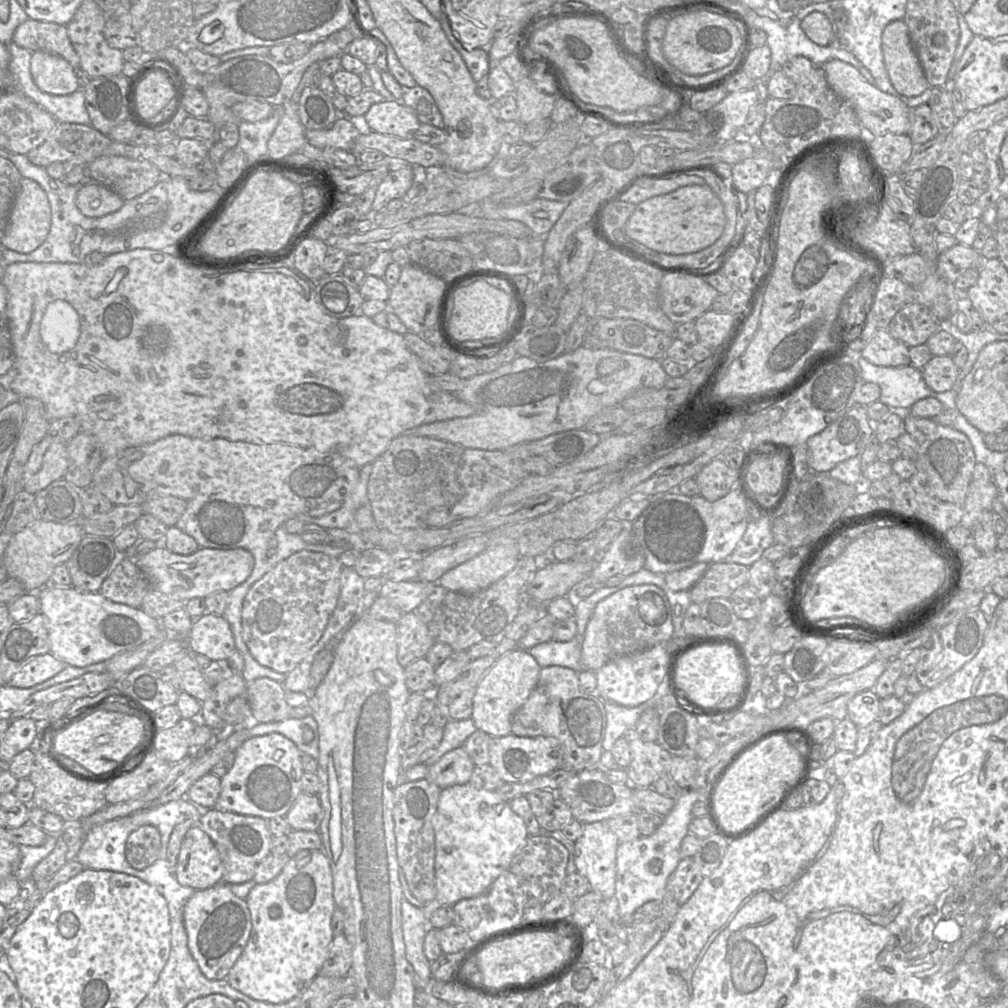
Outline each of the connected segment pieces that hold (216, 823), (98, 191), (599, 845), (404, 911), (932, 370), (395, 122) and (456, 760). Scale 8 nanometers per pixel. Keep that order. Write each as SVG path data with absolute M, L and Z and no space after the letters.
M214 808L200 817L199 825L216 845L223 863L223 879L227 884L242 884L253 879L257 865L270 852L273 835L268 820L221 811Z
M100 183L84 185L76 195L76 205L87 217L103 217L116 212L124 203L119 194Z
M605 821L583 824L583 834L574 842L574 863L577 872L588 880L591 890L602 895L603 900L615 895L616 851L619 843L619 839Z
M403 897L401 901L402 930L406 959L413 966L415 973L424 981L430 982L431 962L424 954L423 945L426 933L432 929L420 909Z
M949 355L933 356L921 372L927 386L932 391L941 393L955 388L959 369Z
M400 101L373 104L363 120L371 132L401 139L412 139L421 124L412 109Z
M461 746L449 751L431 765L425 779L438 785L441 789L466 784L470 782L474 767L471 758Z

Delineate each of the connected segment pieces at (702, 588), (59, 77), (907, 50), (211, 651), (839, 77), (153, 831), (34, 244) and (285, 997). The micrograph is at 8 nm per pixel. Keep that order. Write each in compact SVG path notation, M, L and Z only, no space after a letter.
M719 561L709 564L699 581L689 590L692 602L723 597L729 598L739 587L747 585L749 567L739 563Z
M32 52L31 74L37 87L47 94L68 95L80 88L74 67L56 54Z
M904 20L888 23L883 30L881 41L890 82L899 94L916 97L930 87Z
M204 613L201 617L193 619L191 629L185 637L188 650L211 660L227 661L236 649L228 621L213 613Z
M833 59L824 63L822 68L829 87L852 106L869 137L907 134L909 107L903 101L871 85L855 67L846 62Z
M143 825L129 835L125 856L133 868L143 870L158 859L160 849L161 836L159 830L152 825Z
M23 178L1 244L12 251L30 253L44 243L50 228L46 192L36 181Z
M324 849L299 851L289 859L276 878L268 883L256 884L246 902L252 920L250 938L226 979L234 989L252 999L272 1004L288 1002L300 996L319 974L334 938L331 927L336 908L333 874Z

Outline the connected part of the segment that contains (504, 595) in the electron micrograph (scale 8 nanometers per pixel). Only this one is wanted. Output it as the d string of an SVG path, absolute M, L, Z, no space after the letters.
M520 556L516 566L504 577L475 593L459 593L435 583L433 591L414 610L428 627L435 642L449 644L454 651L467 651L482 641L499 643L506 637L514 619L520 612L518 595L538 571L536 559Z

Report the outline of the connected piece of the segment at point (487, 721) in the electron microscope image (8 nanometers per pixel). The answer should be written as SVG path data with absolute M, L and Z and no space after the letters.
M516 648L502 655L486 672L477 687L471 715L475 726L492 737L512 734L512 717L536 686L540 670L539 663L527 650Z

